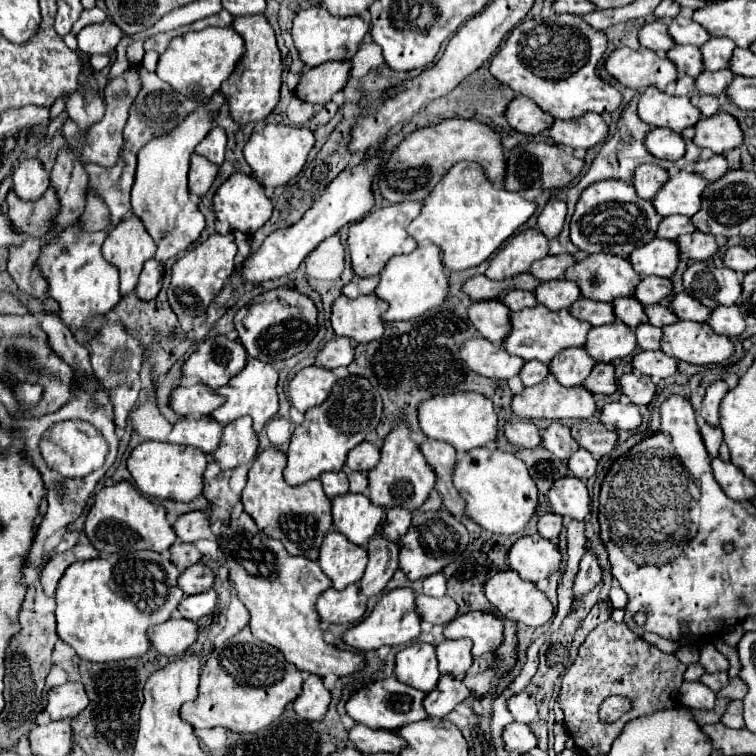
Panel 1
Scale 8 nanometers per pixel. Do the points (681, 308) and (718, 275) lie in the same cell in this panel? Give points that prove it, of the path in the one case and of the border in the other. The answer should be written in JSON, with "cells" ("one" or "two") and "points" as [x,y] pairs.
{"cells":"two","points":[[685,292],[692,296],[692,298],[698,300],[699,303],[704,304],[704,306],[709,306],[710,308],[713,308]]}

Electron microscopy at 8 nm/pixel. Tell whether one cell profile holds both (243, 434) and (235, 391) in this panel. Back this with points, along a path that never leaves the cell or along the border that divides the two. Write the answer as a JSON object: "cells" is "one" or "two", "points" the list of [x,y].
{"cells":"two","points":[[225,425],[231,424],[234,420],[237,420],[242,416],[248,415],[251,416],[251,419],[253,420],[253,429],[258,433]]}

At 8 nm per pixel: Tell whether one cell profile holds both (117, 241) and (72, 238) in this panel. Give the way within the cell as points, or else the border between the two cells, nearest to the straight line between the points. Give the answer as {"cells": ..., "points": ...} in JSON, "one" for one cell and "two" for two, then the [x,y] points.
{"cells":"two","points":[[107,233],[107,238],[104,240],[104,243],[102,244],[101,251],[104,255],[104,258],[119,270],[119,287],[122,296]]}

